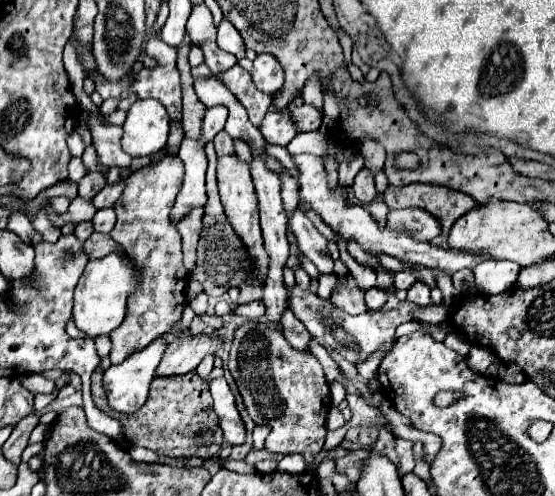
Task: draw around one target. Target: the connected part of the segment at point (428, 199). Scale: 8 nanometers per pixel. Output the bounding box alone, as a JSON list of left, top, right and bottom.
[384,183,476,237]

